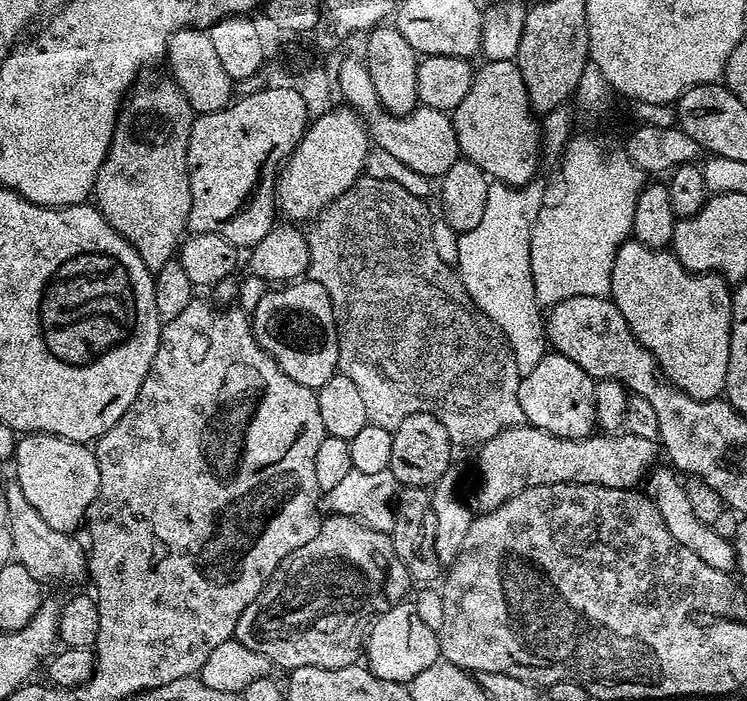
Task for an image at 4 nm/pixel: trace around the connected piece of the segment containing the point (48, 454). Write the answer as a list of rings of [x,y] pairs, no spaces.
[[[28,434],[16,441],[16,464],[15,483],[20,485],[22,494],[26,494],[26,502],[42,514],[46,526],[54,526],[59,532],[75,533],[76,527],[85,523],[88,508],[94,502],[100,485],[98,474],[98,462],[96,453],[87,443],[78,440],[67,440],[61,436],[50,436],[47,434]]]

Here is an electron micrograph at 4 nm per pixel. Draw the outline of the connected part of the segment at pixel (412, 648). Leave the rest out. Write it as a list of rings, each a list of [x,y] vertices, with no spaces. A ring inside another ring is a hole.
[[[401,602],[380,613],[367,629],[367,667],[371,668],[372,673],[378,678],[386,678],[386,682],[408,684],[415,676],[422,674],[426,666],[434,666],[440,659],[440,641],[437,633],[418,618],[418,612],[412,602]]]

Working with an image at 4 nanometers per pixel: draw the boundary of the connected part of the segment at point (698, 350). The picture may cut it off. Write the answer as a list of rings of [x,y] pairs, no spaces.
[[[634,238],[616,249],[610,299],[626,318],[634,338],[656,359],[661,376],[690,398],[715,400],[725,391],[731,297],[728,281],[686,270],[671,250],[647,248]]]

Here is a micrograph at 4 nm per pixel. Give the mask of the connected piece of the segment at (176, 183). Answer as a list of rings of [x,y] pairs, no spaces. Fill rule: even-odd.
[[[147,76],[137,79],[132,85],[130,95],[125,99],[116,118],[110,150],[98,170],[94,204],[100,209],[106,222],[110,222],[110,226],[114,226],[114,230],[118,230],[118,234],[122,234],[122,238],[126,238],[126,242],[130,242],[130,246],[138,250],[138,258],[142,258],[142,262],[146,262],[146,266],[154,274],[177,255],[188,228],[192,195],[186,150],[190,142],[194,113],[175,80]]]

